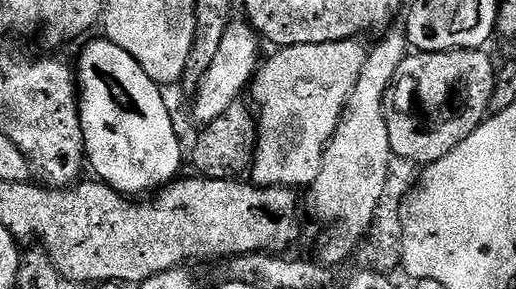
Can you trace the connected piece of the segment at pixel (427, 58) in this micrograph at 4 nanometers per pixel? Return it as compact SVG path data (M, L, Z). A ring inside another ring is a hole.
M453 49L439 53L411 52L400 63L396 75L386 92L386 123L388 143L395 158L415 161L418 167L425 167L444 159L476 127L480 127L489 114L489 99L492 97L496 62L482 49Z

